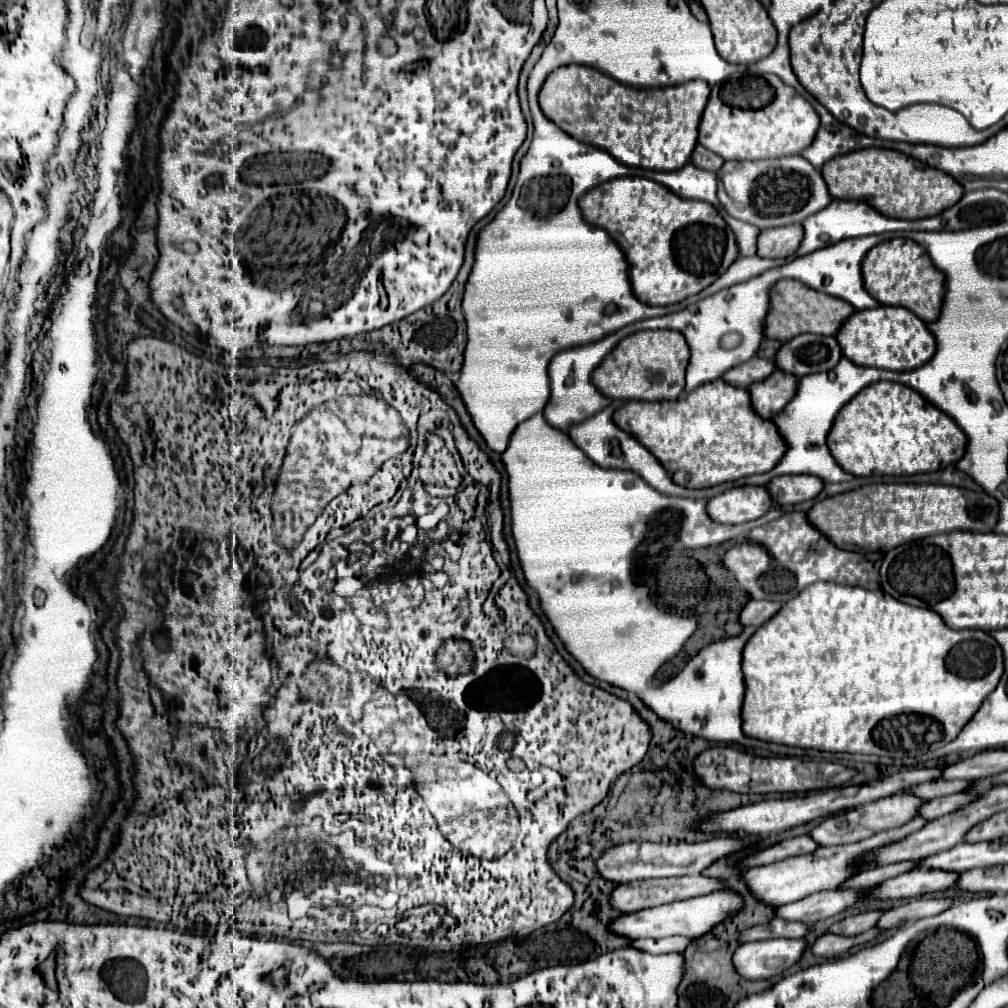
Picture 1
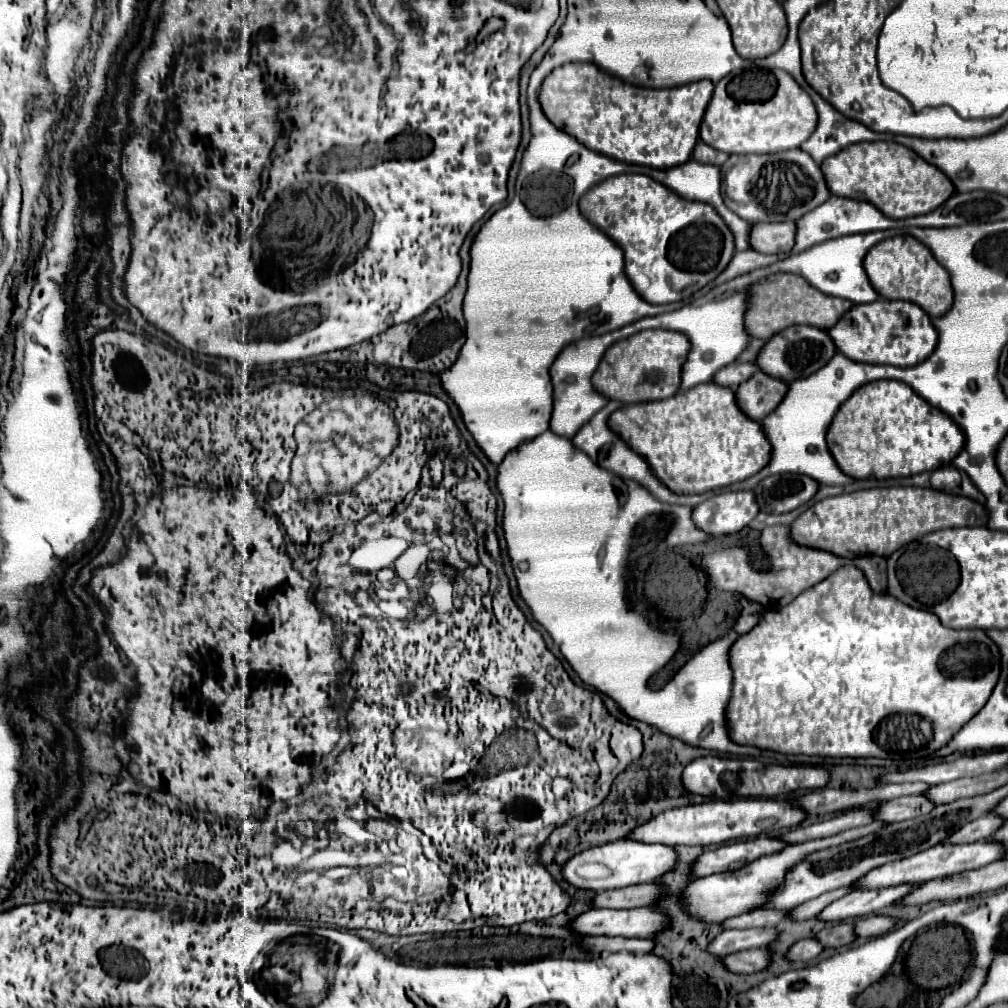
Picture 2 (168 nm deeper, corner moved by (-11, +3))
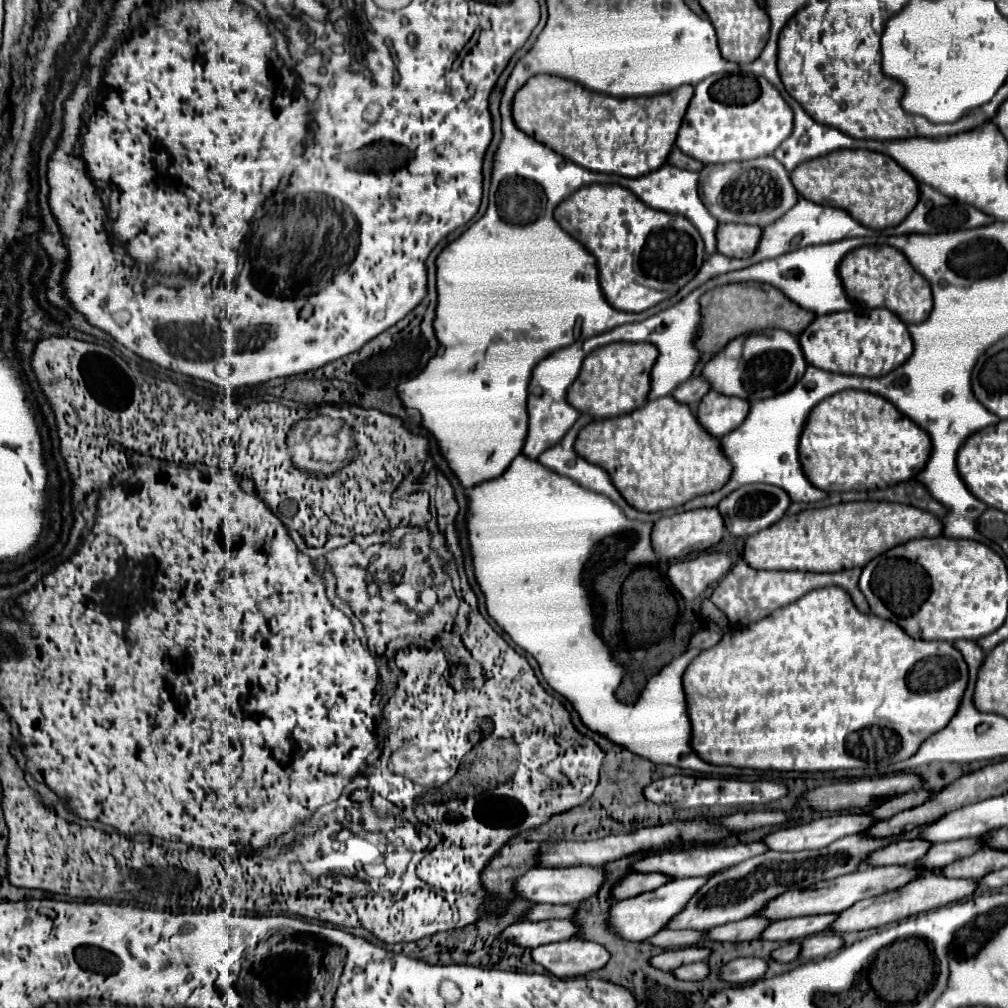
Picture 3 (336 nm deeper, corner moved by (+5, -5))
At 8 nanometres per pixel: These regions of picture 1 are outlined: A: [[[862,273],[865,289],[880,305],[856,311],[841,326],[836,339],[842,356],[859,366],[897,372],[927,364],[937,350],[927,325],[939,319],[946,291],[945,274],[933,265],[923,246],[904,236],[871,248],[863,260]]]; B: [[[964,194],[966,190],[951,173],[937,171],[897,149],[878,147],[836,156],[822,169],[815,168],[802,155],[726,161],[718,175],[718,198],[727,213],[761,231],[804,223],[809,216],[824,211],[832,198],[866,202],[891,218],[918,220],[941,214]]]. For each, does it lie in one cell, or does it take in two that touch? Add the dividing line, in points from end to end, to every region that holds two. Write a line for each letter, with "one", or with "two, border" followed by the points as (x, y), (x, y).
A: two, border (880, 305), (900, 305), (906, 307), (926, 325)
B: two, border (820, 169), (827, 191), (832, 197)

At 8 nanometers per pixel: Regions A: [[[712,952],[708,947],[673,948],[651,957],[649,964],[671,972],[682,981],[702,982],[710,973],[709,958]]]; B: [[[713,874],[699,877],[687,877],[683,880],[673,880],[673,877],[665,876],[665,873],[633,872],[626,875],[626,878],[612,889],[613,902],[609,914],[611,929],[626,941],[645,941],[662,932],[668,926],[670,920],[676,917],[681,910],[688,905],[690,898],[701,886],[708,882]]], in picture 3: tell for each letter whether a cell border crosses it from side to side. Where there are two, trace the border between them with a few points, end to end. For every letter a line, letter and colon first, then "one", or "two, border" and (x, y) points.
A: two, border (708, 962), (700, 960), (681, 964), (670, 971)
B: two, border (673, 880), (661, 884), (652, 890), (615, 900)

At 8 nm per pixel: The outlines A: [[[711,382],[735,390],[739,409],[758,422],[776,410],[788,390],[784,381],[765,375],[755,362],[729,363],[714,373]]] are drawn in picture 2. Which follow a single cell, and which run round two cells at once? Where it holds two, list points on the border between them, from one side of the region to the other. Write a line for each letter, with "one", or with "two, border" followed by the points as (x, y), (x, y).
A: two, border (758, 371), (756, 370), (735, 390)

